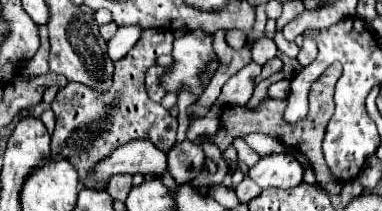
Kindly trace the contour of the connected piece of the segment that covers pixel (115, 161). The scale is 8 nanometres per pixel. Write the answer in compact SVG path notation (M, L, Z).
M136 140L120 146L120 150L112 152L112 158L108 162L100 162L96 170L92 170L92 178L104 178L104 176L114 176L114 174L150 174L160 178L168 170L166 154L156 150L152 142Z

